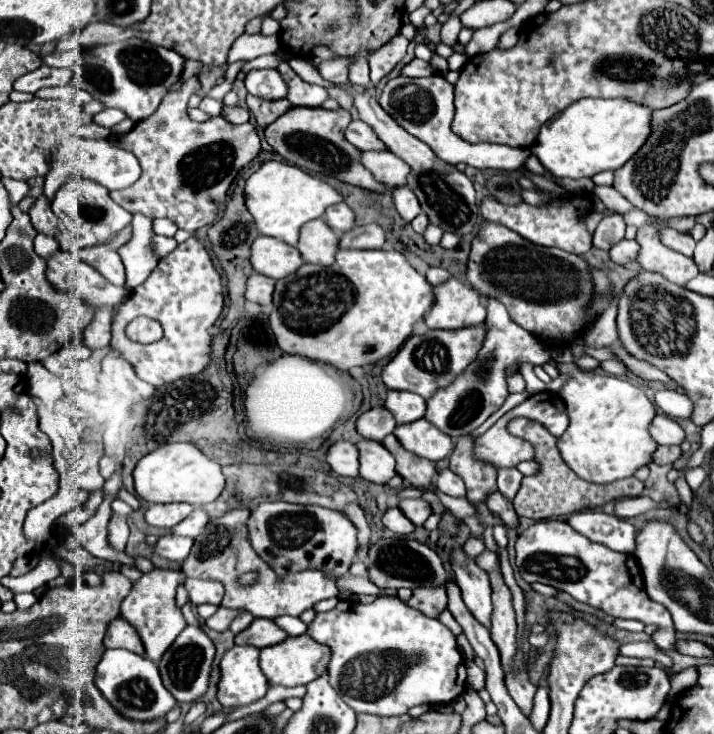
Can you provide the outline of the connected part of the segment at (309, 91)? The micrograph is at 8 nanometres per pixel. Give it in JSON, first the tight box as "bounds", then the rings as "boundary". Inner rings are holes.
{"bounds":[278,61,328,107],"boundary":[[[280,61],[278,65],[278,71],[282,73],[282,77],[288,81],[288,101],[292,105],[304,105],[304,107],[318,107],[322,101],[328,99],[328,93],[324,87],[318,87],[318,85],[312,85],[312,83],[306,83],[302,81],[294,71],[292,67],[288,65],[288,61]]]}

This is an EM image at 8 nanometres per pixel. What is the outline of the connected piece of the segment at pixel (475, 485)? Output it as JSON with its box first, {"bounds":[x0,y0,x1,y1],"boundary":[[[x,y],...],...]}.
{"bounds":[450,435,496,502],"boundary":[[[462,435],[450,455],[450,469],[462,477],[469,502],[485,501],[488,493],[496,491],[496,467],[474,457],[474,437]]]}

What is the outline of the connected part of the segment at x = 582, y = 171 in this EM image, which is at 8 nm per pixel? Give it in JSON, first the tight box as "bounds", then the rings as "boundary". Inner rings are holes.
{"bounds":[530,99,652,179],"boundary":[[[580,99],[562,113],[558,113],[550,123],[546,123],[540,129],[540,135],[536,139],[536,145],[530,147],[530,151],[540,159],[540,163],[556,177],[570,177],[570,179],[582,179],[592,177],[606,169],[618,169],[628,159],[634,157],[634,153],[648,141],[648,133],[652,133],[652,113],[648,105],[640,105],[628,99]]]}

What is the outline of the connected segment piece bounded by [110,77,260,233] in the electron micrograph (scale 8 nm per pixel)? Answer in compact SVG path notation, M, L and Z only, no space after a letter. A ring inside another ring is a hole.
M196 77L188 79L180 91L162 99L152 117L136 123L130 133L114 137L116 145L136 155L142 175L132 187L110 193L130 213L144 213L150 219L168 217L192 233L214 223L234 177L260 153L260 137L250 123L230 125L222 117L196 123L186 115L188 99L198 87Z

